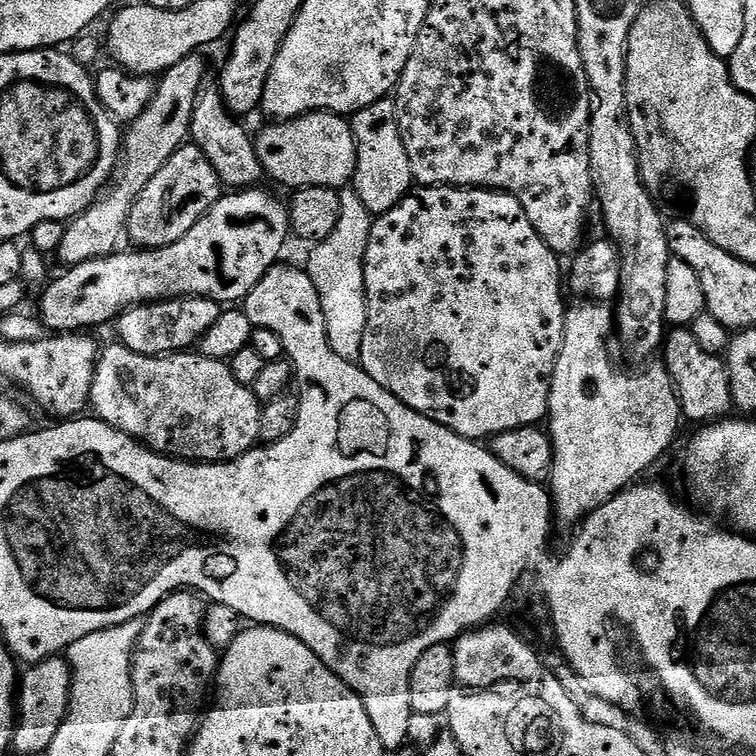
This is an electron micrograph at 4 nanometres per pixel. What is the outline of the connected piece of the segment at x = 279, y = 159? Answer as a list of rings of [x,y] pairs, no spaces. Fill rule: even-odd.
[[[307,112],[305,116],[299,116],[293,120],[281,120],[279,122],[269,123],[269,128],[264,128],[260,132],[260,136],[255,137],[256,153],[264,167],[264,175],[269,181],[277,180],[280,184],[285,184],[288,190],[295,190],[297,188],[335,188],[337,190],[344,190],[352,183],[352,175],[356,172],[356,139],[352,133],[351,123],[343,115],[335,112]]]

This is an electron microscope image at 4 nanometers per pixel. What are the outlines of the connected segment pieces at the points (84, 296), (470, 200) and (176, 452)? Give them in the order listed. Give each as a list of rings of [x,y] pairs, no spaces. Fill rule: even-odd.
[[[263,187],[246,188],[243,190],[233,191],[231,194],[221,195],[220,201],[212,207],[201,220],[196,223],[194,230],[190,230],[190,234],[186,234],[182,238],[178,238],[178,242],[174,242],[165,248],[154,248],[151,250],[131,250],[132,252],[117,251],[111,256],[103,256],[97,260],[90,262],[82,262],[81,264],[71,265],[60,277],[53,279],[51,283],[43,289],[44,297],[40,300],[40,309],[38,315],[44,321],[45,329],[51,330],[56,334],[76,334],[81,330],[92,330],[88,328],[96,328],[99,324],[115,321],[120,313],[128,311],[130,308],[137,307],[142,304],[150,304],[153,302],[163,302],[173,298],[187,298],[190,296],[199,296],[201,300],[214,300],[221,306],[232,306],[237,302],[243,301],[245,296],[250,294],[250,290],[254,290],[254,286],[258,286],[258,282],[271,270],[277,267],[280,251],[284,248],[284,243],[290,240],[290,229],[288,227],[288,209],[285,201],[279,200],[276,196],[271,196],[268,192],[263,192]]]
[[[417,187],[408,193],[394,210],[375,217],[370,230],[370,242],[364,259],[366,282],[366,334],[362,334],[362,354],[359,365],[378,386],[401,400],[410,410],[446,426],[454,434],[477,442],[487,441],[506,430],[531,428],[539,425],[548,415],[550,382],[558,354],[562,350],[564,318],[566,315],[566,284],[562,279],[561,257],[542,242],[538,230],[526,218],[526,210],[509,192],[490,188],[434,188]]]
[[[113,342],[101,351],[90,390],[91,411],[96,411],[93,413],[111,428],[125,432],[161,456],[202,464],[237,460],[257,447],[261,407],[260,399],[234,378],[225,361],[211,360],[192,350],[173,352],[171,356],[143,356],[134,354],[134,350],[119,342]]]

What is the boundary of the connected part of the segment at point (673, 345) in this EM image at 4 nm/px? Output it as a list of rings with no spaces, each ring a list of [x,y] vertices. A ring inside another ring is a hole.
[[[676,326],[665,335],[662,363],[676,388],[676,396],[680,400],[680,410],[685,421],[715,422],[733,411],[728,365],[721,357],[706,354],[706,350],[702,350],[701,344],[694,339],[691,327]]]

